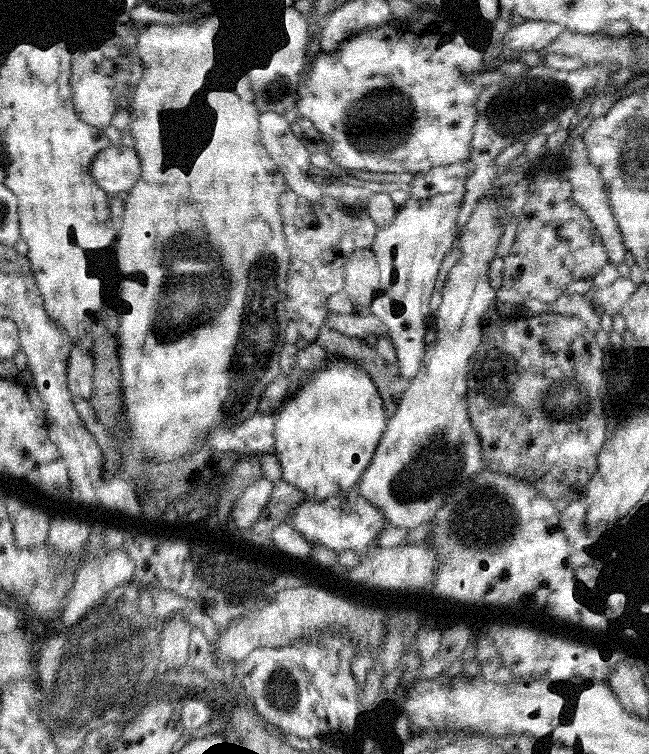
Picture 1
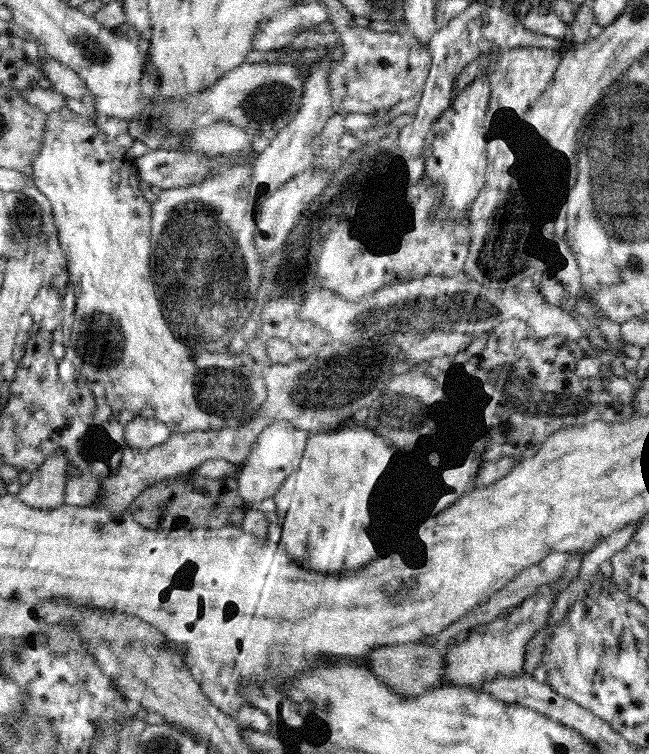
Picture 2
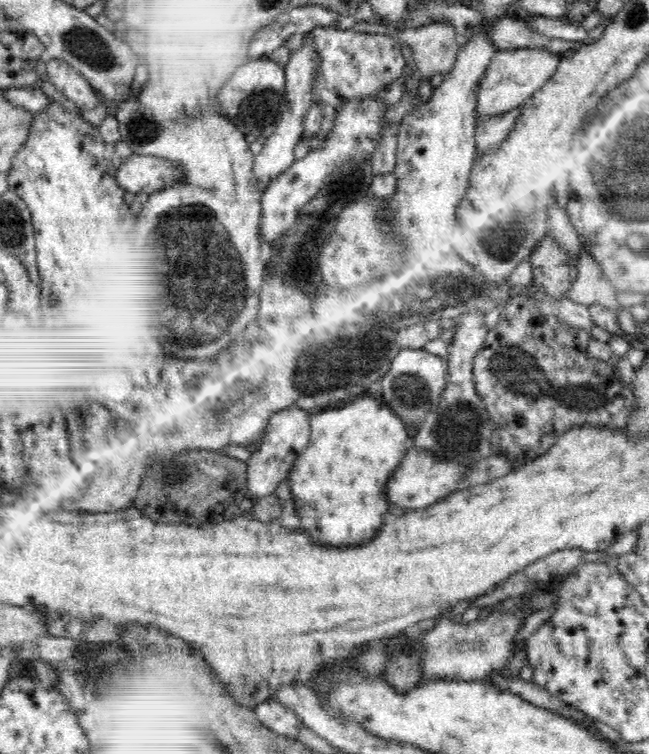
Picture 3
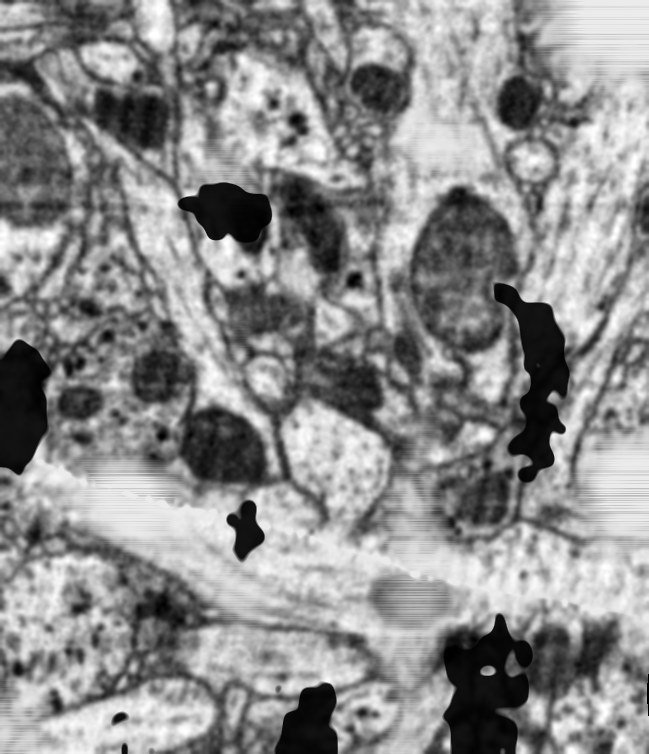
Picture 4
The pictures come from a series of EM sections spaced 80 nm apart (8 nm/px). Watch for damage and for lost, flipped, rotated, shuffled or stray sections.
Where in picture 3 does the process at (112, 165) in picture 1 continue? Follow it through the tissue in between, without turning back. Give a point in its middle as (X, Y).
(144, 174)

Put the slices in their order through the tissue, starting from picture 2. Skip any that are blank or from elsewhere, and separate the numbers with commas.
2, 3, 4, 1

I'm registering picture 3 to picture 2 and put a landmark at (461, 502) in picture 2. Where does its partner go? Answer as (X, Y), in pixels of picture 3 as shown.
(472, 491)

